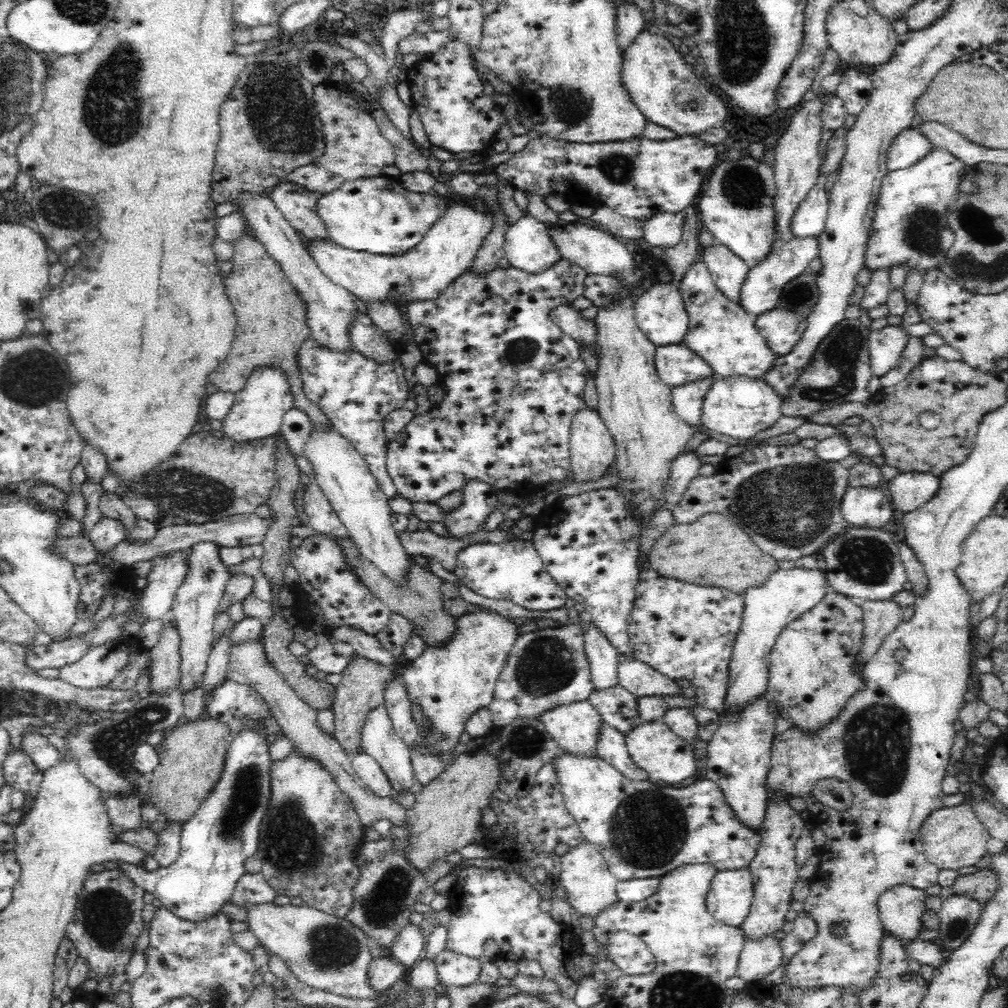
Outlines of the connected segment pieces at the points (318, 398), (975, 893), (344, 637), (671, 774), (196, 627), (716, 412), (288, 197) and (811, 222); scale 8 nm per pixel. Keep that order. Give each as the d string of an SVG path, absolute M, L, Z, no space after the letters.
M311 336L299 346L297 363L308 400L316 404L330 419L333 428L356 447L368 463L383 494L394 500L398 492L386 468L384 420L389 412L402 408L408 400L404 365L399 359L391 363L378 363L358 351L330 351L316 343Z
M989 867L977 870L973 874L958 875L951 886L952 890L954 890L953 894L969 896L976 902L982 903L990 900L995 895L998 887L998 877Z
M334 626L329 637L334 641L348 642L353 646L355 654L384 666L392 668L396 662L392 653L382 646L376 636L361 632L358 628Z
M661 720L636 725L625 734L625 743L636 767L644 770L654 784L678 784L696 774L696 758L693 746L676 736Z
M198 543L191 547L188 556L187 577L176 591L171 610L176 621L181 642L179 646L181 680L178 686L182 694L200 685L203 679L214 639L217 608L230 578L228 568L219 556L221 546L214 543Z
M736 375L715 378L703 400L701 422L712 432L732 438L749 439L778 422L783 416L780 406L782 399L763 378Z
M282 181L270 190L270 197L278 210L299 233L308 239L330 241L324 223L317 215L318 193L304 188L304 185Z
M819 173L816 184L796 208L790 224L795 237L817 238L824 230L830 202L829 194L824 187L826 181L826 175Z

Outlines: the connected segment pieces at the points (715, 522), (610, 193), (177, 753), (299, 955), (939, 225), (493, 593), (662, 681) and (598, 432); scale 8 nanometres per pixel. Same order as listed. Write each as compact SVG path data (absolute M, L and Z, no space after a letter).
M716 513L704 514L692 524L675 524L658 539L650 552L649 560L654 575L660 577L728 588L732 592L743 594L747 588L764 585L768 577L779 569L776 559L758 548L740 526L732 524L726 516Z
M541 135L530 140L521 152L516 152L507 162L496 165L495 172L505 178L514 188L530 191L541 197L562 194L571 204L585 202L594 207L607 206L636 220L648 220L655 212L684 211L694 203L702 185L710 176L718 160L717 152L697 136L676 137L670 140L650 140L646 137L630 138L620 142L568 143Z
M203 715L195 721L182 721L157 745L160 764L153 771L149 798L168 821L184 824L196 812L224 772L226 753L235 734L226 723Z
M252 903L243 910L247 914L247 930L256 936L267 952L284 960L296 979L308 987L360 1000L364 1004L379 999L380 993L368 983L369 966L374 960L368 947L368 935L348 919L306 904Z
M933 148L930 154L924 156L924 158L920 159L919 161L916 161L914 164L912 164L912 166L909 166L907 169L888 171L887 175L883 178L883 181L881 182L880 192L876 200L874 220L872 220L872 228L870 228L870 238L868 238L868 242L866 244L866 252L864 254L864 262L862 264L862 268L866 267L874 272L875 270L884 267L886 267L887 269L904 263L907 263L910 267L909 271L911 271L912 269L916 269L918 271L925 271L932 267L939 268L939 264L946 260L948 249L952 246L952 243L955 239L954 233L950 230L950 227L947 223L947 210L949 209L949 206L955 201L955 198L960 194L960 191L958 190L958 184L962 179L962 175L964 174L964 166L965 164L961 160L958 160L946 150L940 148Z
M504 540L502 544L470 544L457 555L453 572L465 586L486 598L512 600L527 609L564 607L568 595L546 570L535 546L528 540Z
M620 653L618 655L617 675L619 685L637 698L641 696L659 696L666 694L682 696L681 687L675 680L658 672L652 666Z
M584 407L577 410L571 420L570 441L570 468L572 479L576 483L597 481L605 476L615 460L616 443L612 433L604 424L600 413L596 409Z

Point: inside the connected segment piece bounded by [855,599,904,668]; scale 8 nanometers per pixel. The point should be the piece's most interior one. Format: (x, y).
(881, 617)

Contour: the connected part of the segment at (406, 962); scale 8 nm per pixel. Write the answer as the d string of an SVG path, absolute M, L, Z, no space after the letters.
M408 923L401 928L391 944L389 954L394 955L397 962L405 966L409 971L412 965L416 965L423 958L423 952L426 946L424 940L424 931L422 927L416 926L416 923Z

